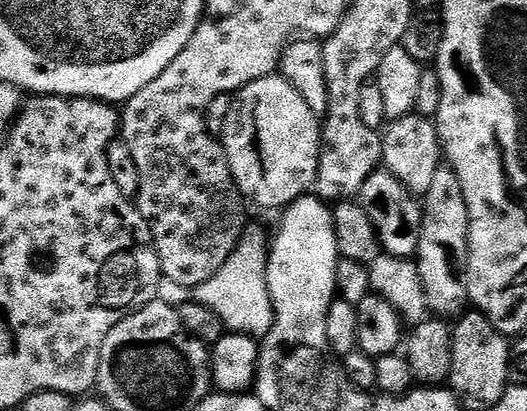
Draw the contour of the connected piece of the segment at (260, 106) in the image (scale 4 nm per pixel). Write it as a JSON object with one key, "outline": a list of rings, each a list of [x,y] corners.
{"outline":[[[276,73],[246,83],[240,91],[234,92],[229,117],[225,117],[221,142],[227,154],[229,169],[244,200],[251,202],[252,199],[259,207],[282,209],[314,188],[320,138],[320,116],[315,115],[309,105],[305,105],[301,93],[297,93],[297,89],[293,89],[293,85],[289,85],[289,81],[285,81],[282,74]]]}

